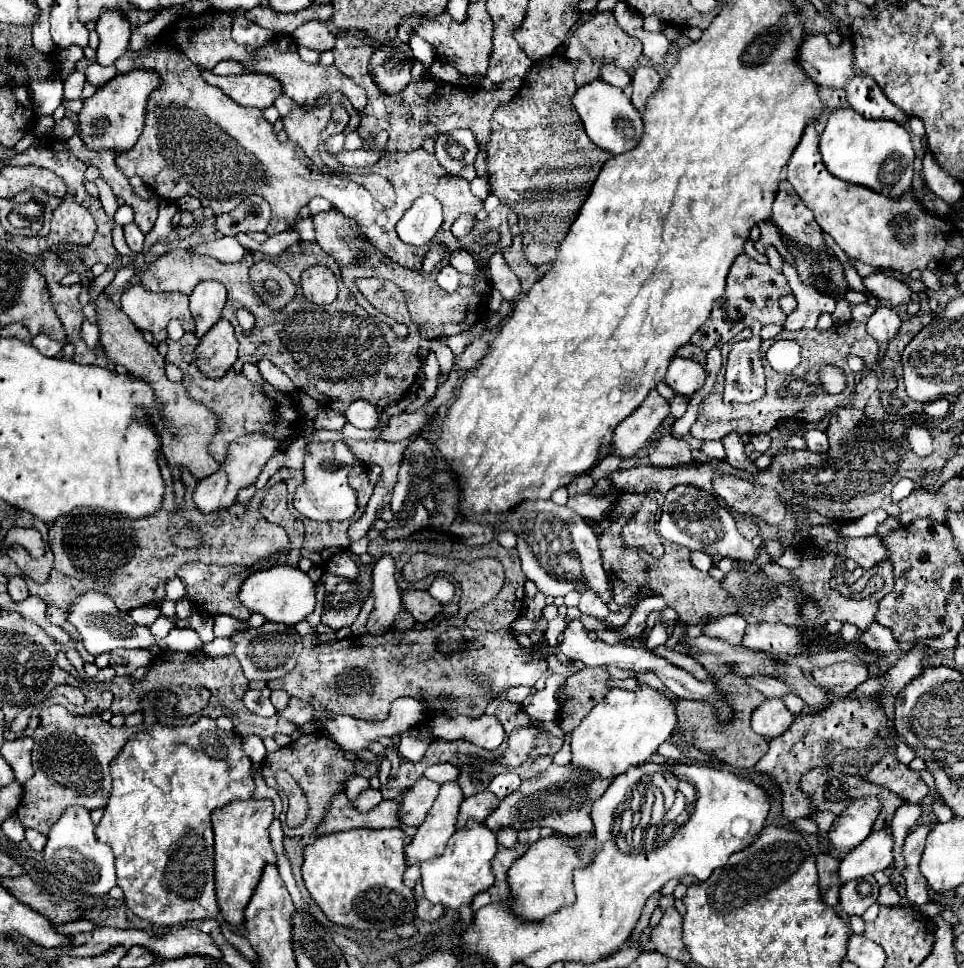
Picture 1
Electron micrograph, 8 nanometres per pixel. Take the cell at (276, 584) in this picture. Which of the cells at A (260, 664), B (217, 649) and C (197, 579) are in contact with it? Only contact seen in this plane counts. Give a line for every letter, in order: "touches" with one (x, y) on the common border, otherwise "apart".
A: touches (280, 623)
B: apart
C: touches (240, 590)

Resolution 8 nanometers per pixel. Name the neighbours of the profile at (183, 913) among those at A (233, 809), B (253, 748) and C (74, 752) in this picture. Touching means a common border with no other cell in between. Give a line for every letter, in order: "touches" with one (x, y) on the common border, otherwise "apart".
A: touches (214, 852)
B: touches (245, 751)
C: touches (111, 761)

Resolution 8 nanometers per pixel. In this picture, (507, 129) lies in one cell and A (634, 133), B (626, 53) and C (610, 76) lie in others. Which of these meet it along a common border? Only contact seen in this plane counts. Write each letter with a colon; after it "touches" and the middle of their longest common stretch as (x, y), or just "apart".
A: touches (584, 128)
B: touches (575, 69)
C: apart

